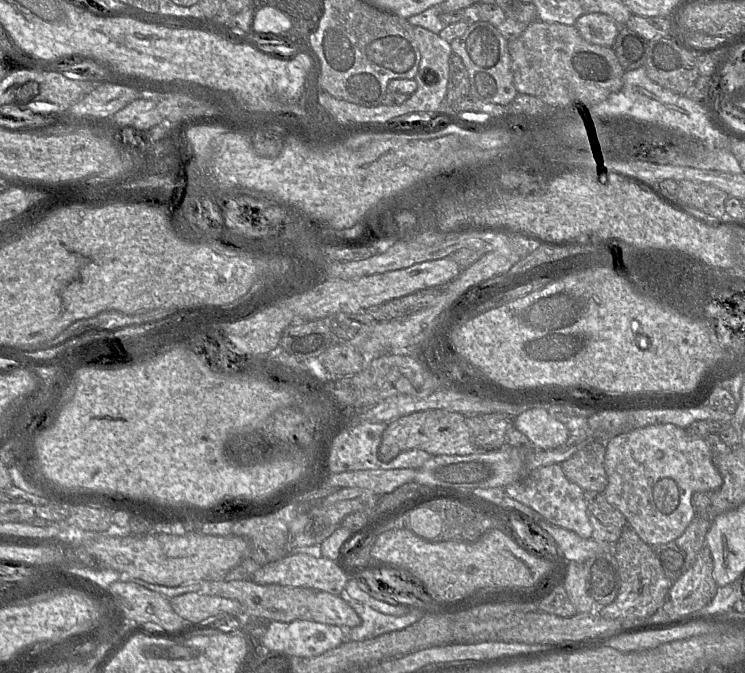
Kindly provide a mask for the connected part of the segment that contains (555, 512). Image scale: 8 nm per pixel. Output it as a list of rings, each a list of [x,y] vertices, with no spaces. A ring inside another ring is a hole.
[[[561,464],[545,465],[528,471],[520,480],[507,485],[505,491],[512,499],[533,509],[551,524],[574,532],[580,538],[615,544],[621,535],[622,528],[605,526],[594,517],[588,517],[584,491],[565,477]]]

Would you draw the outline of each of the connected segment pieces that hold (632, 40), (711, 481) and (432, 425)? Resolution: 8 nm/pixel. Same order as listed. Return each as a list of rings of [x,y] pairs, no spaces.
[[[626,26],[620,27],[612,45],[618,62],[625,71],[631,71],[644,65],[647,48],[648,40]]]
[[[674,424],[649,425],[610,438],[605,442],[604,468],[607,475],[607,485],[603,490],[606,500],[625,516],[628,526],[633,528],[638,536],[649,545],[662,545],[681,536],[695,517],[695,510],[692,504],[694,494],[717,490],[723,483],[719,471],[713,464],[712,453],[706,443],[706,439],[704,437],[691,437],[686,433],[685,429]]]
[[[443,409],[414,412],[389,423],[382,434],[377,457],[381,462],[389,462],[399,453],[411,449],[420,449],[432,456],[488,452],[476,450],[476,446],[471,442],[470,430],[463,414]]]

